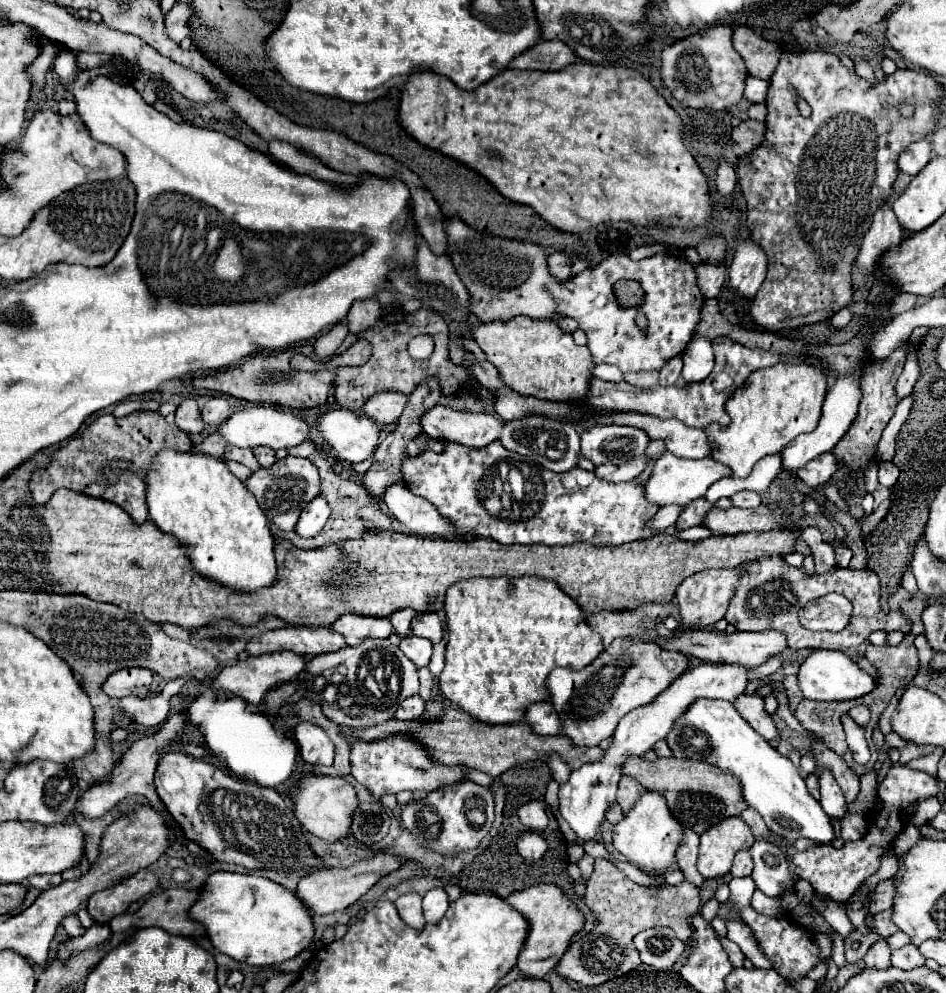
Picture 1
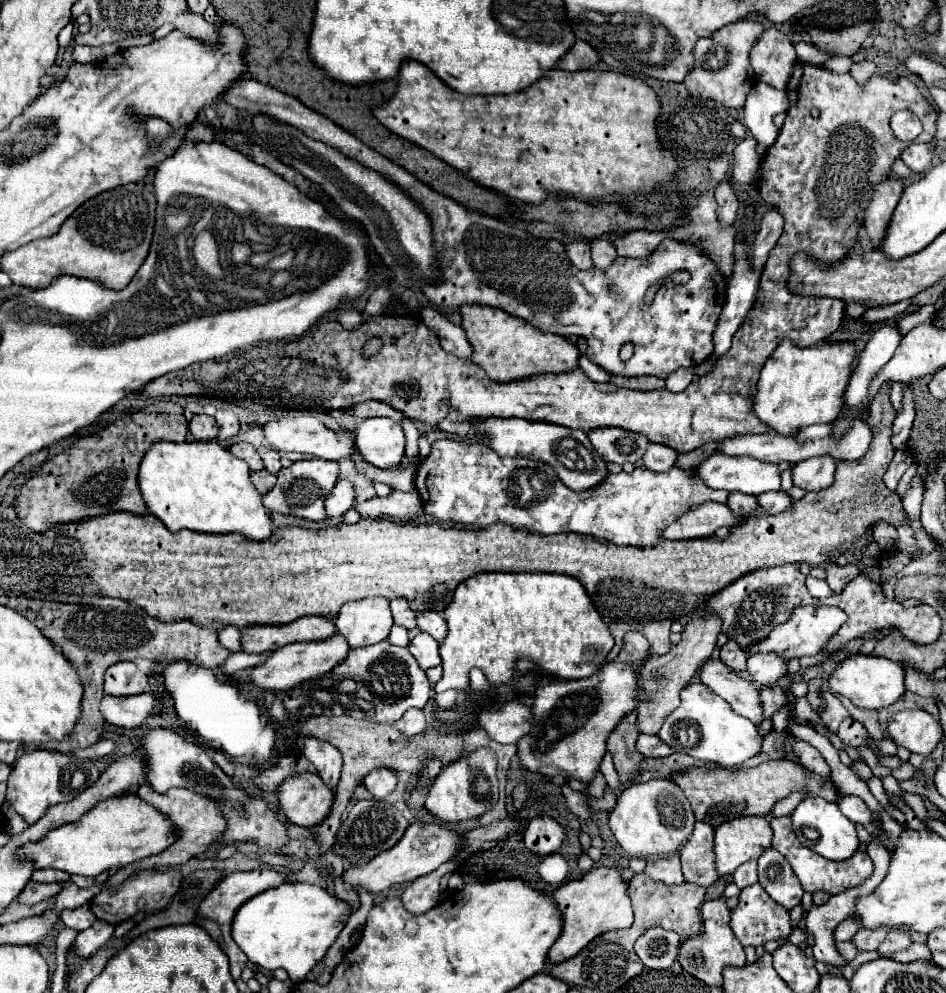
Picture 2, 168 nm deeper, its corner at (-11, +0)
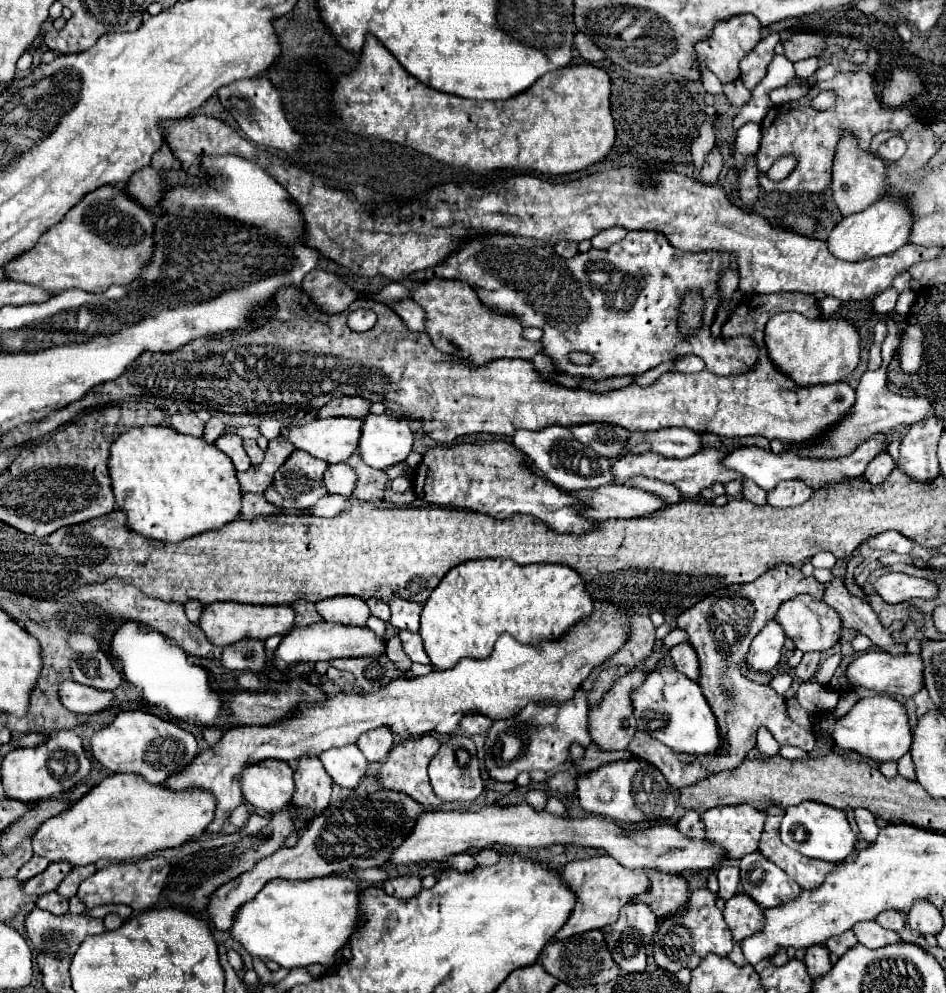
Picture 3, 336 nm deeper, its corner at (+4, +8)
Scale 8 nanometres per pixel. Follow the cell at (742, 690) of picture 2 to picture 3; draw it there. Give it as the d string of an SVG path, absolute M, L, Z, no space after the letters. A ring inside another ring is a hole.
M681 642L669 650L669 656L677 668L677 672L685 674L691 680L699 678L699 662L695 650L689 646L689 642Z

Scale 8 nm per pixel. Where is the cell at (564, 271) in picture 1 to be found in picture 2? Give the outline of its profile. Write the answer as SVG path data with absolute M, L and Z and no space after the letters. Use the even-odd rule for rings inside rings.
M572 242L566 246L566 254L570 258L570 262L580 268L580 270L588 270L592 266L590 260L590 244L588 242Z

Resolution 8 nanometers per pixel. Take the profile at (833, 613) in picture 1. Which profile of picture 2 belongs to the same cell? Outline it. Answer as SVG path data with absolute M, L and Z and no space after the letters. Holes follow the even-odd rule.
M814 604L814 606L802 606L798 608L792 618L786 624L776 626L768 638L750 644L748 648L744 648L746 656L754 656L754 654L768 654L768 652L776 652L778 656L790 660L790 658L802 658L802 656L814 656L818 654L824 646L826 640L836 634L836 630L848 620L846 612L840 610L838 606L824 606L824 604Z

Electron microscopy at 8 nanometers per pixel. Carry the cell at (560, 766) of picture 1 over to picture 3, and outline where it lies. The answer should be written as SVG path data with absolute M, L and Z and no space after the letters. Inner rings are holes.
M577 690L575 698L571 698L565 704L557 706L537 706L529 704L525 710L521 710L519 718L511 720L501 720L495 722L489 732L487 732L487 742L483 746L485 750L485 770L493 780L499 782L515 782L515 778L521 772L531 772L531 770L555 770L561 764L569 760L569 746L571 742L579 742L581 746L589 746L589 732L587 732L587 692ZM505 736L515 736L521 742L521 752L513 760L503 758L503 738Z

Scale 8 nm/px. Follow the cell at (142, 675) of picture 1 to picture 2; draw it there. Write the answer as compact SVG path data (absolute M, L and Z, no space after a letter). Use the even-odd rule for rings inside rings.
M120 662L110 666L104 676L104 692L110 696L128 696L130 694L130 674L138 668L134 662Z

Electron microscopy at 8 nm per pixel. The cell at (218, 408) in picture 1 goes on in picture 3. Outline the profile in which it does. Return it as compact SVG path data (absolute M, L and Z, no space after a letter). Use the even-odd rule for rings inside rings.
M211 418L207 424L205 424L205 434L203 434L203 440L213 444L219 436L225 434L225 424L219 420L219 418Z

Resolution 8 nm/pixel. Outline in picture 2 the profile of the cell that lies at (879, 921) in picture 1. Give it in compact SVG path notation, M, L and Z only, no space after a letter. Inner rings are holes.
M878 926L878 928L860 928L856 932L856 936L852 938L854 946L858 950L876 950L888 936L890 930L900 930L900 932L906 932L910 934L912 930L908 926Z

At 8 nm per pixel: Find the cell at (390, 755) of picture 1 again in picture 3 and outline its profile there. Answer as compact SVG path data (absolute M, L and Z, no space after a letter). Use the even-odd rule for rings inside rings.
M355 744L321 752L319 760L331 780L341 788L357 788L369 766L369 762L365 762L365 756L361 754L361 750L357 750Z

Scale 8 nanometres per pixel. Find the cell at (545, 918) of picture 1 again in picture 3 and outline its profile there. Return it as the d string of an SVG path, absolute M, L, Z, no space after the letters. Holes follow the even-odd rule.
M593 856L593 858L569 862L565 864L561 876L569 884L569 888L575 892L577 904L567 924L555 934L555 940L569 938L569 936L575 936L587 930L597 930L597 928L613 924L617 920L619 910L627 902L631 902L637 894L643 894L645 890L649 890L649 876L645 870L623 868L609 856Z

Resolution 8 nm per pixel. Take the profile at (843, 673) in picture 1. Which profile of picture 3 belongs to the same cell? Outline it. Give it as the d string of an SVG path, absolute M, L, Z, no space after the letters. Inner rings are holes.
M867 650L863 654L859 654L857 660L853 660L853 664L847 668L847 678L859 686L859 688L867 688L879 694L899 694L899 696L915 696L923 686L923 660L919 654L885 654L883 650Z

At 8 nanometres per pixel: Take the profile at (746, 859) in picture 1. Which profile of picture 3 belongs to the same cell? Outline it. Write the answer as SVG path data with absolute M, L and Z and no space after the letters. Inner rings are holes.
M725 864L717 872L717 878L719 878L719 892L717 892L717 896L723 898L723 900L729 900L737 892L737 886L739 886L739 868L735 864L731 864L731 866Z

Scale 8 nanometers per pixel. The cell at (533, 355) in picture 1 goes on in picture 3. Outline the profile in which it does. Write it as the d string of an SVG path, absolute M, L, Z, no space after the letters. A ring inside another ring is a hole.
M425 280L421 286L409 288L411 300L425 310L425 332L433 346L445 354L463 358L471 364L483 364L497 358L521 358L531 360L541 352L539 342L529 342L521 336L523 326L517 318L493 312L477 298L475 290L467 282L459 280Z

